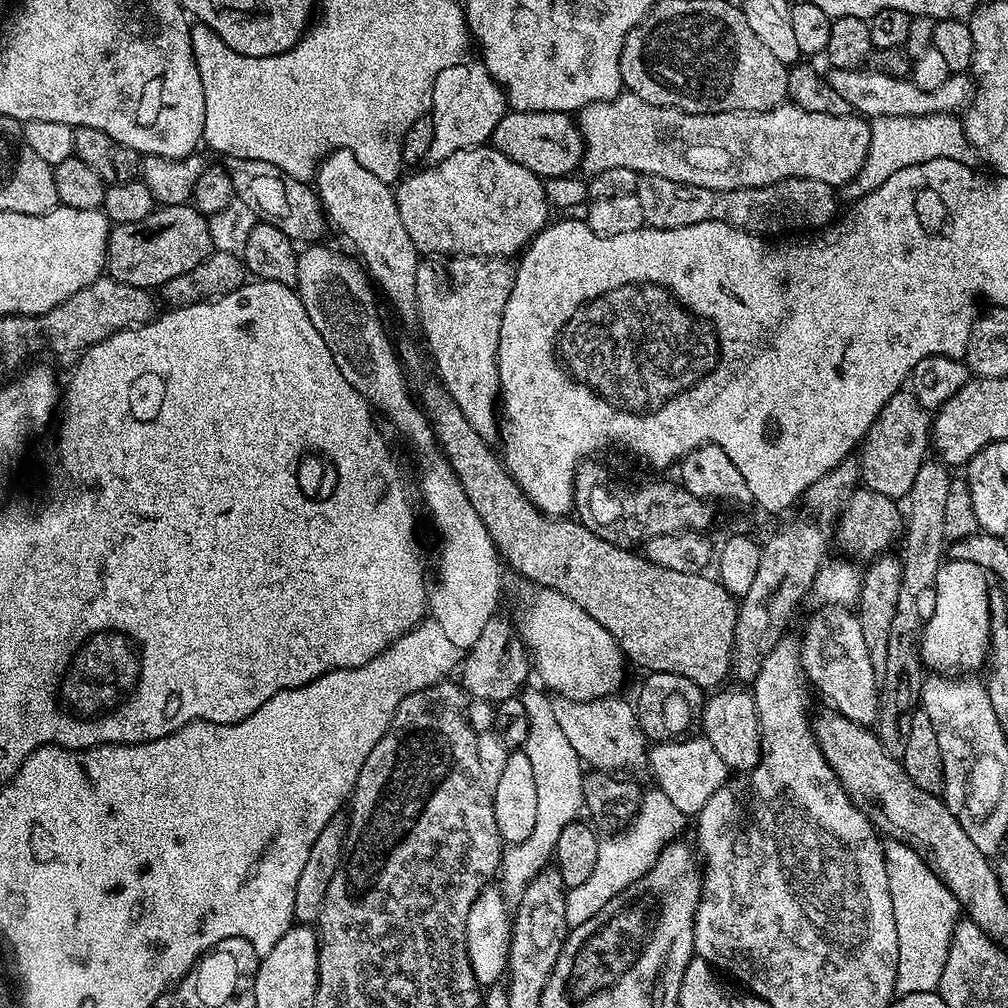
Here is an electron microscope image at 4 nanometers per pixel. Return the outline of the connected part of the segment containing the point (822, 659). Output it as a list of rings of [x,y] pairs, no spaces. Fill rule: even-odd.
[[[824,606],[813,618],[800,640],[800,661],[804,663],[804,675],[811,685],[829,700],[835,711],[850,722],[872,726],[880,714],[881,685],[878,674],[870,662],[870,650],[866,650],[866,637],[862,634],[860,617],[844,606]]]

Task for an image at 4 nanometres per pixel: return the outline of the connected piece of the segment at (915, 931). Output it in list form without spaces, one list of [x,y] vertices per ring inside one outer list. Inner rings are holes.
[[[888,840],[884,844],[884,861],[886,878],[890,882],[890,902],[894,906],[894,922],[898,926],[896,991],[900,996],[937,991],[942,966],[946,966],[946,954],[950,954],[952,935],[962,916],[960,903],[908,844]]]

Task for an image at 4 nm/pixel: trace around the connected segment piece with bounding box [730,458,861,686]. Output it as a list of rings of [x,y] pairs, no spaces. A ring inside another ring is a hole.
[[[849,458],[842,461],[838,466],[834,466],[834,470],[830,470],[830,474],[822,474],[822,478],[818,478],[818,482],[814,482],[814,486],[810,486],[804,491],[802,497],[802,505],[804,504],[804,509],[801,510],[800,516],[793,518],[789,524],[784,524],[768,541],[763,541],[762,547],[760,549],[760,562],[758,564],[758,575],[754,578],[753,585],[750,586],[750,590],[746,590],[746,594],[739,601],[738,613],[736,615],[736,647],[734,649],[734,663],[731,665],[730,672],[733,677],[737,676],[741,680],[741,685],[748,686],[751,685],[758,678],[758,672],[762,670],[762,662],[766,658],[766,654],[770,654],[770,650],[774,650],[774,646],[779,642],[784,635],[789,631],[788,628],[792,624],[792,619],[796,616],[796,610],[800,606],[800,599],[804,595],[811,593],[813,591],[814,585],[816,583],[816,576],[820,572],[820,567],[822,567],[826,561],[829,559],[830,553],[828,553],[828,547],[833,547],[834,537],[836,535],[837,524],[840,521],[840,516],[844,512],[845,504],[848,499],[852,496],[853,492],[856,491],[858,485],[861,483],[860,479],[860,462],[859,459]]]

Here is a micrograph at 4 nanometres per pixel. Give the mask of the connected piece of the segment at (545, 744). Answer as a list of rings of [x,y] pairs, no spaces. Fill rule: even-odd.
[[[525,687],[518,697],[529,718],[529,734],[522,751],[530,758],[530,764],[534,766],[534,782],[538,782],[538,822],[534,824],[534,831],[530,838],[526,838],[526,842],[505,847],[502,857],[502,888],[512,898],[523,896],[529,884],[553,863],[558,834],[562,834],[562,830],[566,830],[566,826],[570,826],[581,815],[580,808],[582,812],[585,807],[585,765],[578,754],[574,754],[574,746],[570,746],[562,726],[558,726],[549,693],[539,687],[532,687]]]

